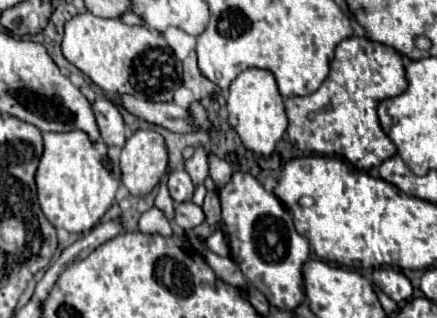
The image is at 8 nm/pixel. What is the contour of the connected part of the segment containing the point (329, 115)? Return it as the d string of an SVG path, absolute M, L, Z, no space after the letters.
M366 37L344 39L336 47L334 61L330 63L330 75L324 79L318 91L306 97L288 97L284 101L288 115L288 137L294 147L302 151L314 151L328 157L342 157L352 167L370 171L384 159L396 155L396 145L382 131L376 109L378 103L396 97L406 87L402 57L382 43L374 43Z

